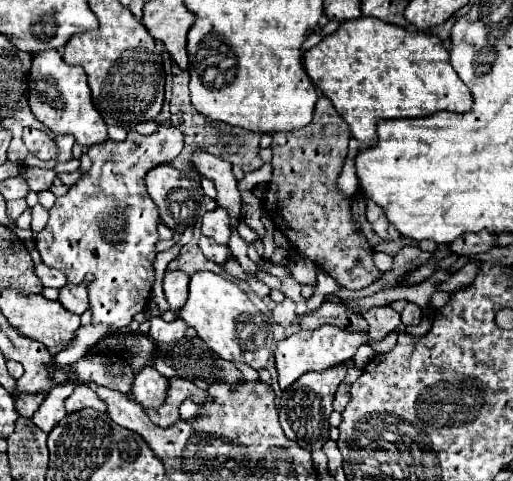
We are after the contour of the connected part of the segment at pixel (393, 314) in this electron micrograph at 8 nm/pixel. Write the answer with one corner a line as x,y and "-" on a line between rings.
371,307
367,313
363,313
363,317
369,323
369,337
371,339
383,339
389,331
397,329
397,325
401,323
401,315
389,307

